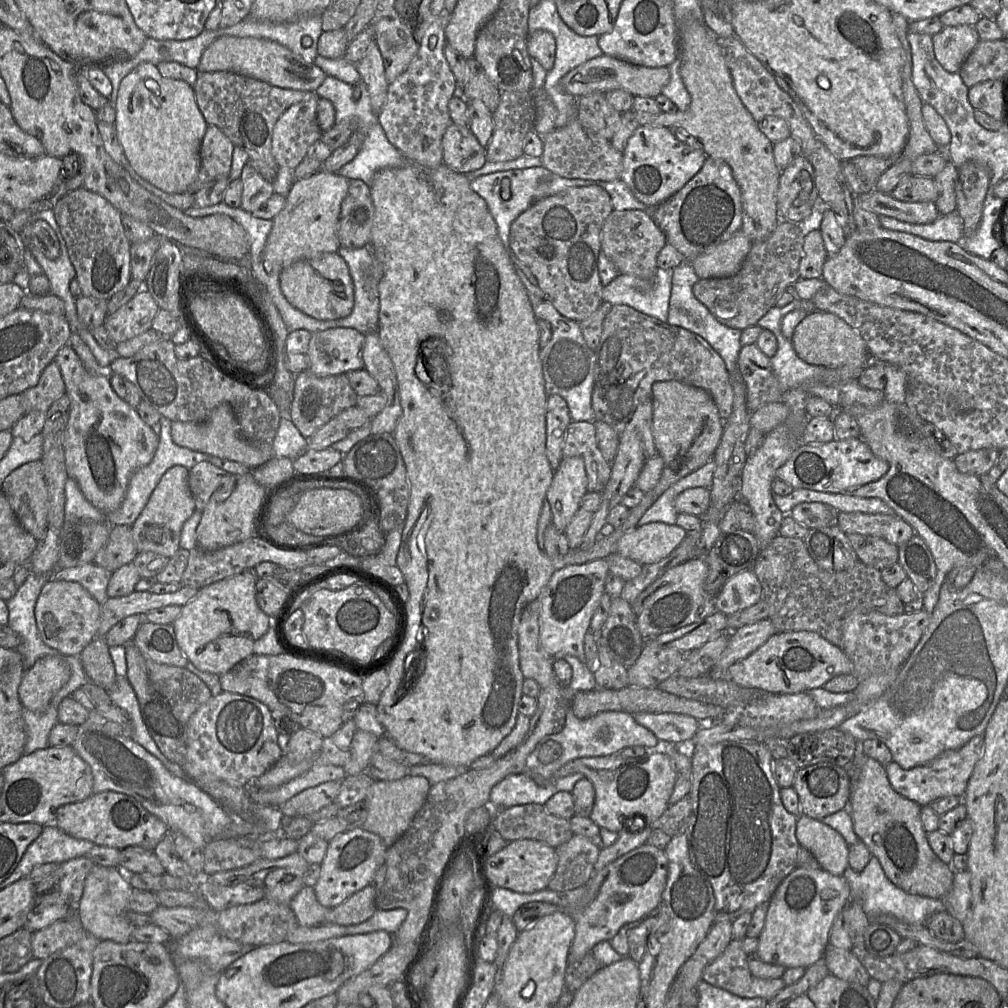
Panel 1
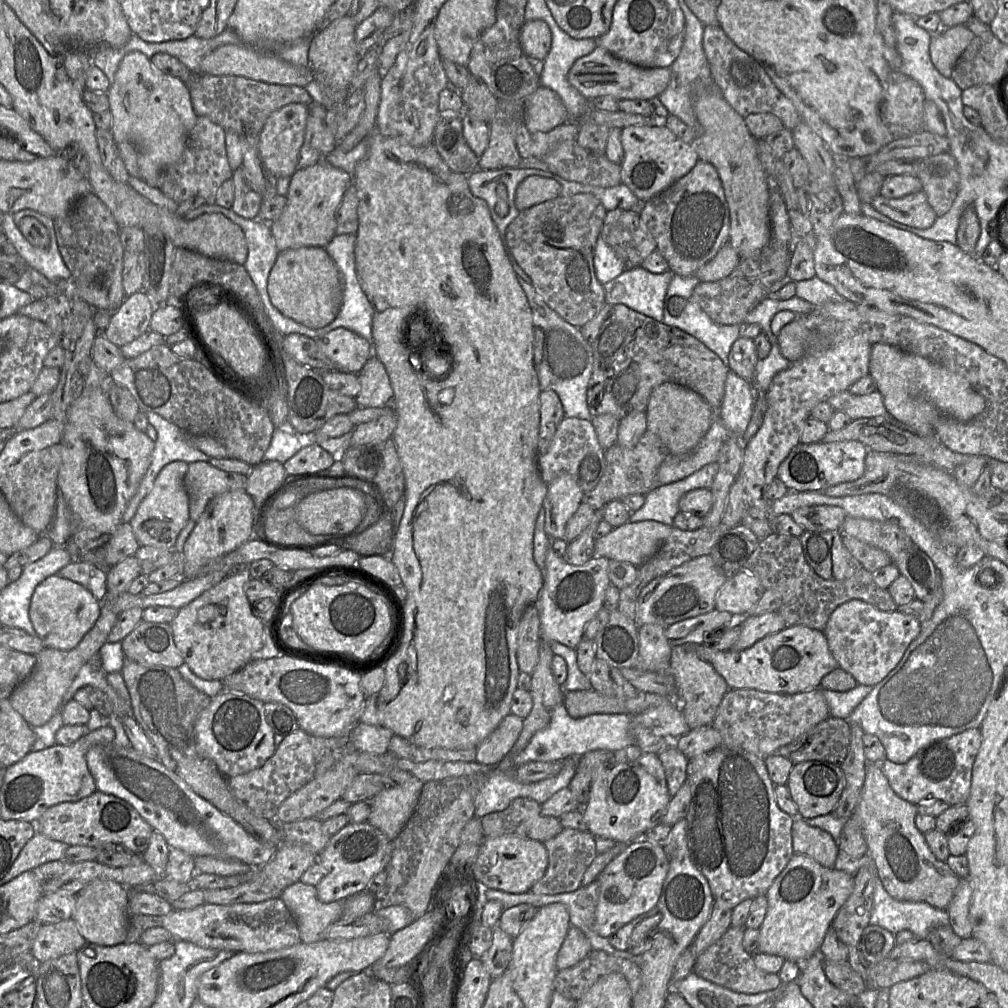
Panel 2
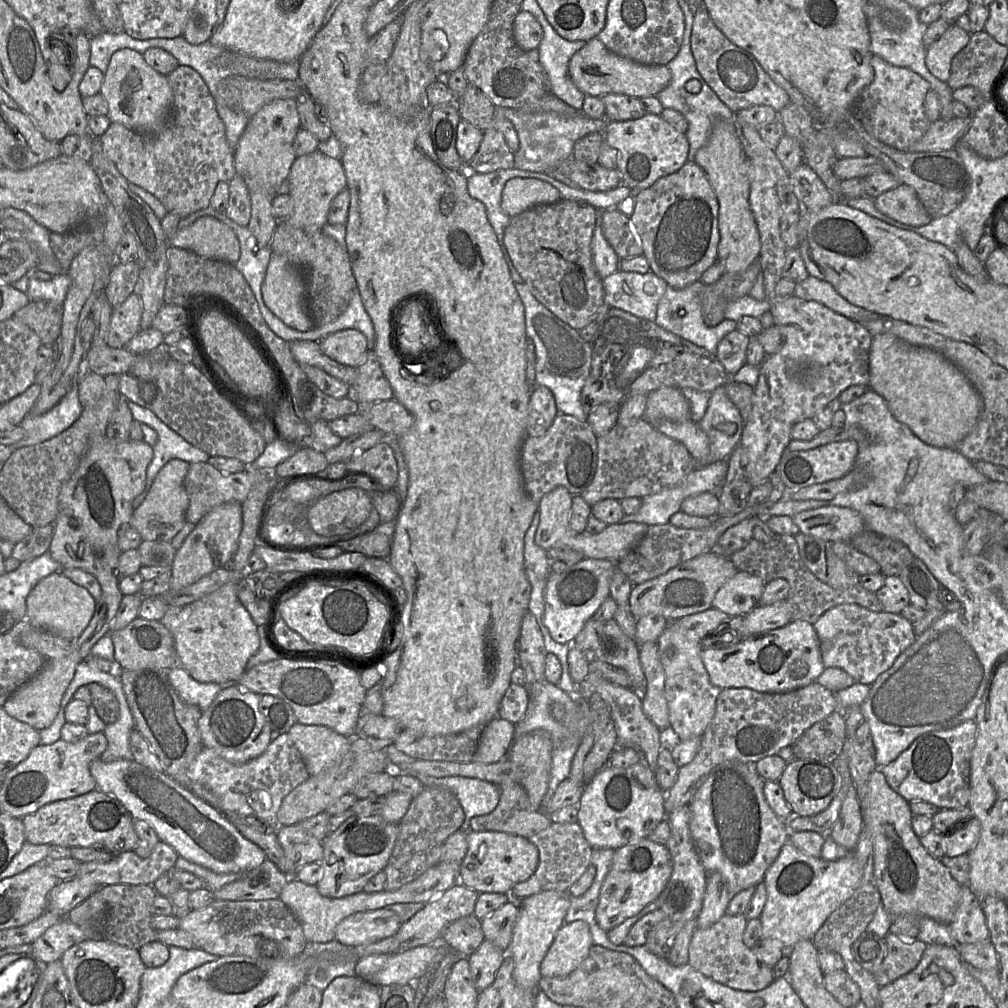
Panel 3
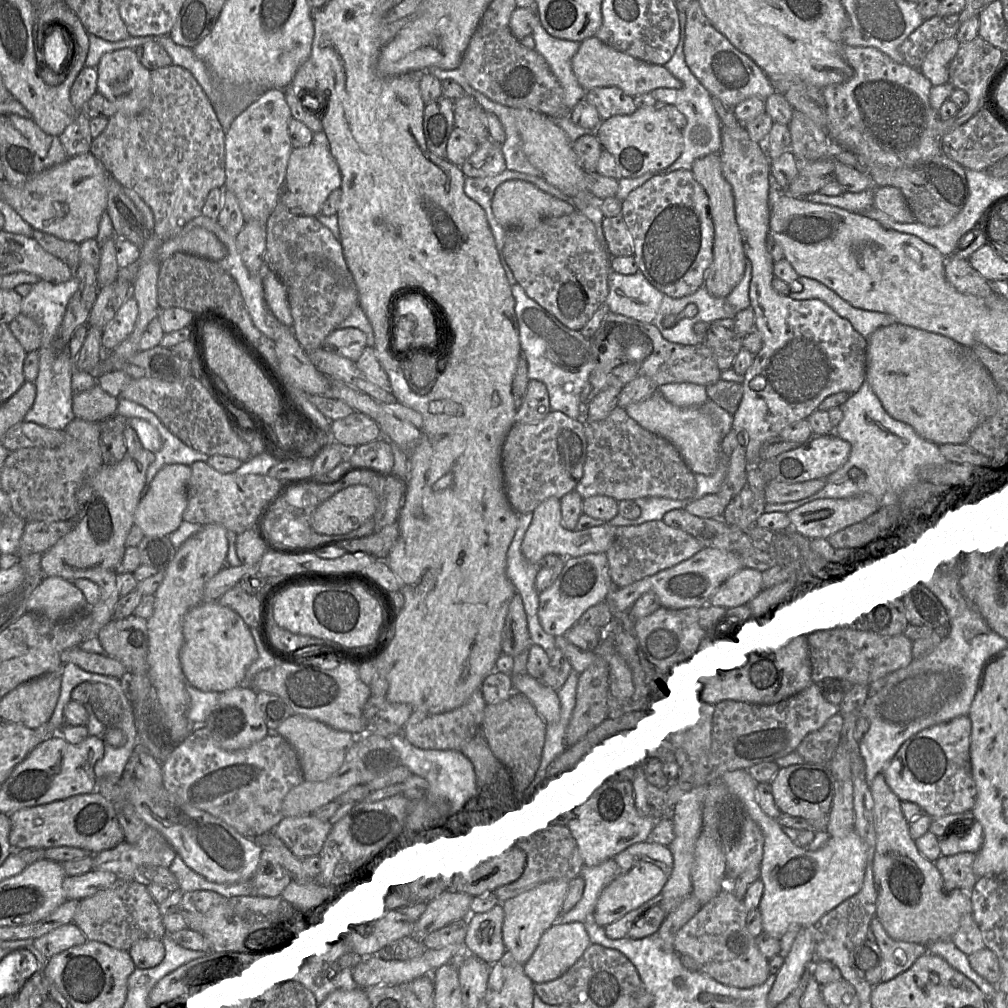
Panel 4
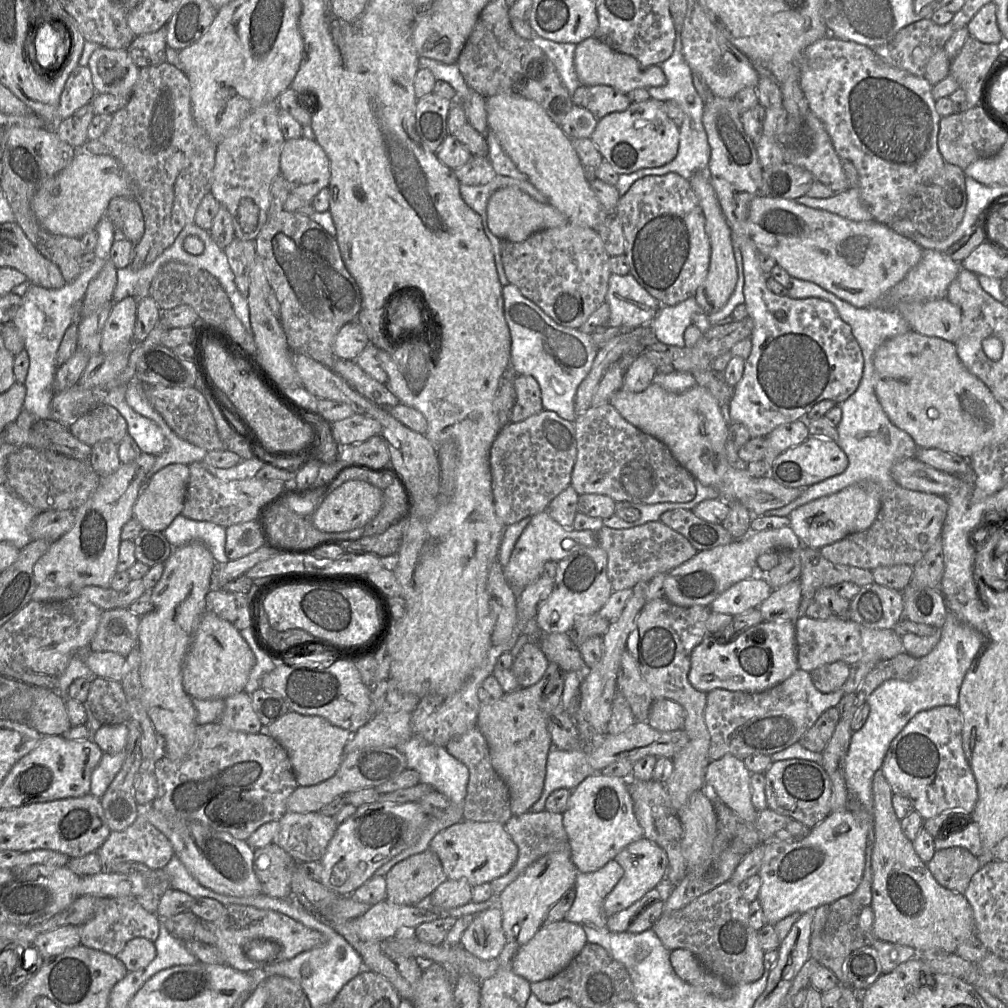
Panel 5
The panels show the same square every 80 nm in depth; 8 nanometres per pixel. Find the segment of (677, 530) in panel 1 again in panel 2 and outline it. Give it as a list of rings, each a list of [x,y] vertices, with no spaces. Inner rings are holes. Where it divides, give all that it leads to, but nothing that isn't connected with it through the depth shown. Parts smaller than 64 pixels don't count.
[[[653,520],[624,523],[595,540],[593,557],[629,562],[639,567],[657,553],[671,531],[672,526]]]

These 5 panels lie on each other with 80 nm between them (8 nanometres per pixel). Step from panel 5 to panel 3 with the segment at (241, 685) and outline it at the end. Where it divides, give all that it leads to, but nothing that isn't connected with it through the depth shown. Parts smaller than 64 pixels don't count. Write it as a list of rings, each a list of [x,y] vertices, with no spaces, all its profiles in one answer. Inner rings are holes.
[[[229,582],[211,594],[185,606],[176,620],[172,636],[179,665],[199,683],[237,684],[246,671],[248,660],[259,649],[258,627],[237,597],[237,584],[238,582]]]

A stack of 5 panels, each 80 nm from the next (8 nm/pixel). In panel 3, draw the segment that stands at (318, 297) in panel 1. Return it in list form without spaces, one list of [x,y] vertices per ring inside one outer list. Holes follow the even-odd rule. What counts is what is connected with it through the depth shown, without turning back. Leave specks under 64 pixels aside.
[[[272,253],[262,284],[267,307],[287,326],[299,331],[315,327],[306,306],[306,280],[290,260]]]

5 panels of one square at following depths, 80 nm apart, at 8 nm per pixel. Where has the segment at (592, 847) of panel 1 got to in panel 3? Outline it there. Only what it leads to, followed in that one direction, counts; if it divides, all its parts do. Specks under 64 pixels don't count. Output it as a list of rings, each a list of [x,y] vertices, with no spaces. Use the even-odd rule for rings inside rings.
[[[552,822],[549,827],[528,840],[538,849],[539,862],[536,871],[529,879],[513,886],[510,894],[515,898],[523,899],[547,890],[567,892],[591,865],[593,848],[577,823]]]

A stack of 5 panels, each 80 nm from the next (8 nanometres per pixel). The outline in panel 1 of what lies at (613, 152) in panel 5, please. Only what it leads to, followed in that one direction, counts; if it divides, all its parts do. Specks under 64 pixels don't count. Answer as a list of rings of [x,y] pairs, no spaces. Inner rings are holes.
[[[639,126],[623,151],[620,179],[647,208],[654,208],[680,190],[702,168],[707,156],[679,141],[670,128]]]

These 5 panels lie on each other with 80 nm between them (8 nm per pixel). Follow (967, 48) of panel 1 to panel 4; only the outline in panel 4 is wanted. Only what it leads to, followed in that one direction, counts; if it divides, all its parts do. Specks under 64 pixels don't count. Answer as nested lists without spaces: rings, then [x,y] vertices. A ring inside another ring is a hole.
[[[955,36],[944,39],[926,55],[920,71],[933,86],[949,82],[949,67],[961,44]]]

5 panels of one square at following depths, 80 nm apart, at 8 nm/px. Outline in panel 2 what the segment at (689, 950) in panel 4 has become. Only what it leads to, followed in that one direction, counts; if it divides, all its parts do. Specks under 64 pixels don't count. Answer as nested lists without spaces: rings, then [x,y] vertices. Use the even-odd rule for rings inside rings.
[[[730,927],[726,933],[713,945],[708,947],[695,960],[693,971],[714,984],[738,993],[756,994],[778,988],[782,981],[777,974],[759,970],[742,944],[746,927]]]

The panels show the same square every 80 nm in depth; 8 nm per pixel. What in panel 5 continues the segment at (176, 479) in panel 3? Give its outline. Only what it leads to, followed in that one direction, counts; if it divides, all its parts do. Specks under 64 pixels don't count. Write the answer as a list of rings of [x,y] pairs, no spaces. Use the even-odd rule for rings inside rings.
[[[169,464],[157,471],[146,486],[143,483],[142,492],[133,507],[133,518],[143,529],[163,532],[183,510],[188,480],[189,466],[186,464]]]

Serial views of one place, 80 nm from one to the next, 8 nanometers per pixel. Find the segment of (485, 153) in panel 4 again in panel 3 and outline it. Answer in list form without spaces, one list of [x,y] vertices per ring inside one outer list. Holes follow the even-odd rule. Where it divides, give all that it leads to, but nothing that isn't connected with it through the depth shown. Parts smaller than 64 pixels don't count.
[[[492,126],[484,131],[480,147],[466,164],[474,173],[489,173],[514,167],[514,152],[509,148],[503,132]]]

